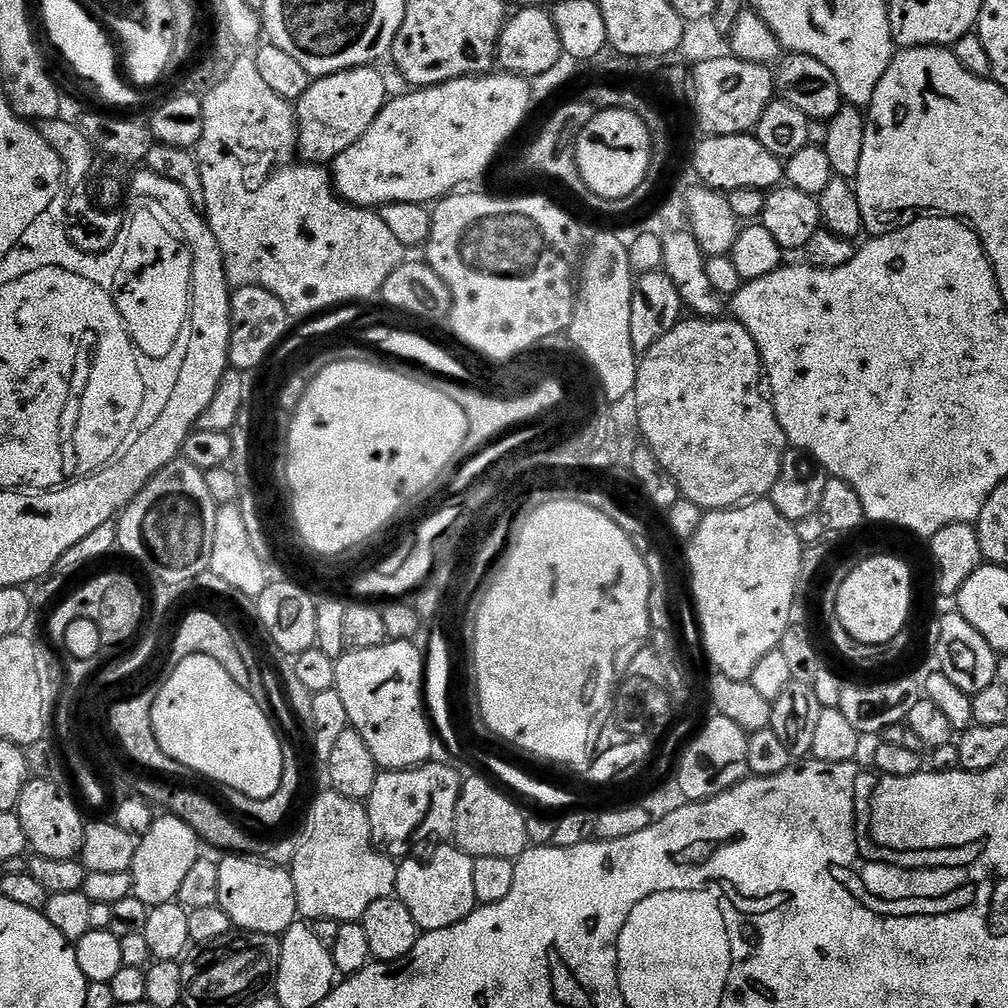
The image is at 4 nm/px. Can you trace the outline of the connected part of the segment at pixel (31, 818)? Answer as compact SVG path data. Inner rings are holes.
M29 779L14 809L18 818L22 818L29 849L42 858L75 860L82 850L86 817L80 813L79 806L63 792L64 790L59 784Z

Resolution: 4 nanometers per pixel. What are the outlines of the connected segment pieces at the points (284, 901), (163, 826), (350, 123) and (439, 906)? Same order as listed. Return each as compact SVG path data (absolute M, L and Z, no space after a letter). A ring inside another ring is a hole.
M228 854L223 859L218 870L218 907L230 914L233 929L279 938L291 924L297 923L296 891L287 867L279 868L276 862L239 854Z
M164 814L154 820L148 832L139 837L139 842L131 870L132 895L149 906L173 903L186 873L201 858L201 840L194 834L194 830L190 830L190 826L186 826L186 822L182 822L177 816Z
M375 67L351 68L338 74L321 76L313 79L311 86L302 94L302 98L294 101L296 109L296 148L300 152L301 161L331 165L342 150L350 150L366 130L370 130L370 122L378 118L390 91L384 85L384 76L375 72Z
M444 842L425 860L404 858L396 870L395 895L414 914L414 922L421 933L433 932L462 922L478 905L474 894L473 857L468 856L455 843Z

